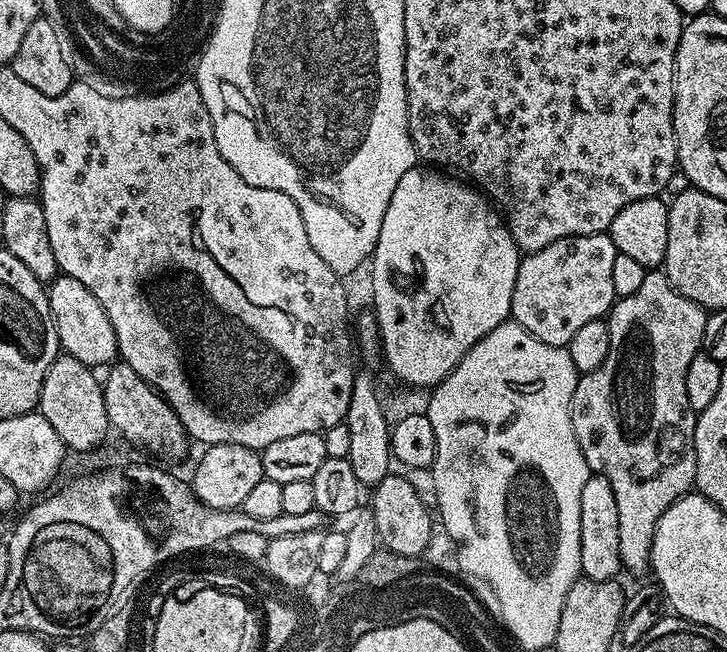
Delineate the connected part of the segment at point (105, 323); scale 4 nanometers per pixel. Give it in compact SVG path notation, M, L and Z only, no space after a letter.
M63 274L57 275L47 285L46 291L61 349L93 370L111 365L118 356L118 338L114 334L114 326L110 326L110 318L106 318L106 310L102 310L102 302L98 302L98 298L78 282L78 278Z

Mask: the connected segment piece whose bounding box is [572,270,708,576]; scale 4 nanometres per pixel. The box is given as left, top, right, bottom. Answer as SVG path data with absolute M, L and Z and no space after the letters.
M645 271L640 289L634 290L634 294L629 296L619 297L606 317L610 330L610 354L606 354L606 362L602 362L602 366L598 366L598 370L583 373L576 382L576 389L572 395L574 434L578 438L578 446L586 458L589 469L593 473L607 478L610 486L614 486L614 502L618 502L618 554L620 555L620 567L625 573L633 572L634 575L640 576L643 572L649 571L652 563L654 530L658 526L662 514L666 514L666 510L670 510L670 506L674 506L674 502L678 502L683 496L693 491L696 483L694 426L697 413L693 412L690 401L686 398L686 369L690 366L690 358L694 358L694 354L701 351L702 330L706 330L707 317L708 312L702 306L690 302L690 298L678 294L678 290L674 290L674 286L670 286L663 271Z

